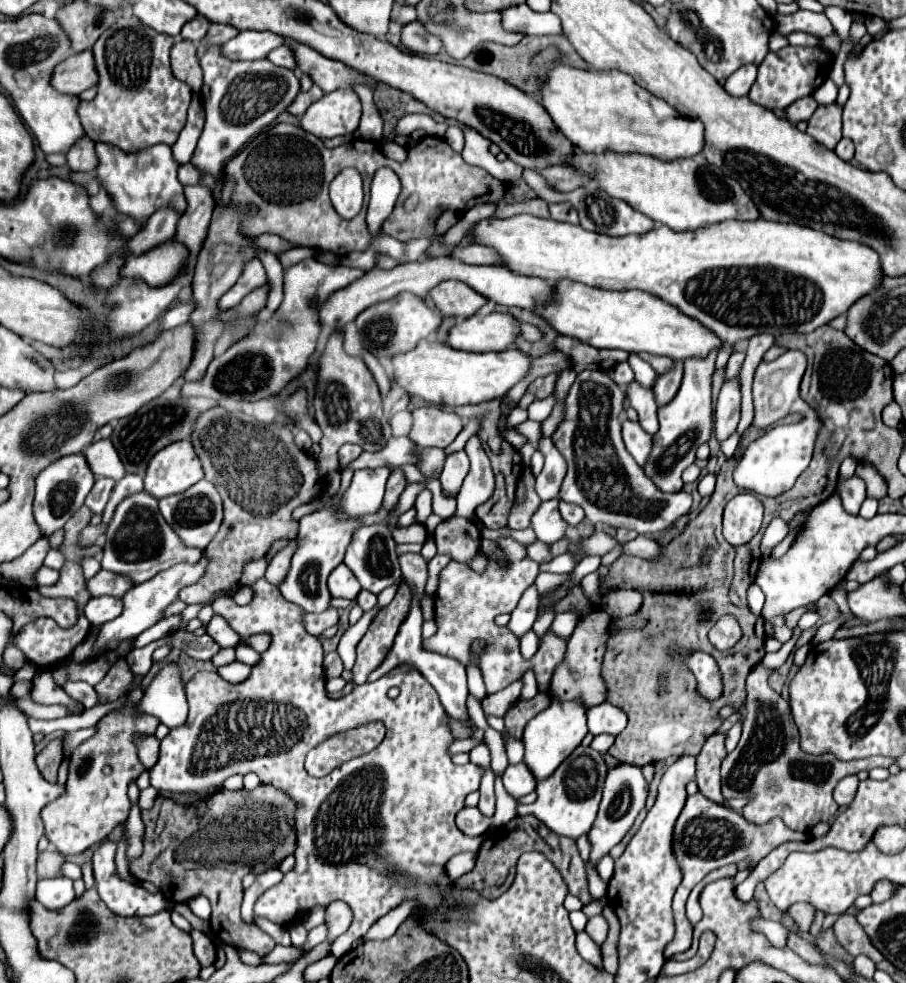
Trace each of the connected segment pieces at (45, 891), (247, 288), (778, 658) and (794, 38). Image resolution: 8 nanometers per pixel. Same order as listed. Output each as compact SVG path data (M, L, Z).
M53 877L53 879L39 879L35 899L43 903L47 909L61 909L67 903L75 899L73 881L65 877Z
M253 257L253 259L249 259L245 263L245 267L243 267L239 279L237 279L237 283L217 301L217 307L221 311L227 311L227 309L239 305L241 299L247 293L251 293L251 289L261 287L261 283L267 283L267 275L265 275L265 269L263 269L261 261L257 257Z
M795 629L793 639L791 639L791 641L787 641L787 643L777 651L777 653L767 653L767 655L763 657L763 661L761 661L761 665L763 665L765 669L779 669L779 667L785 663L785 659L789 657L791 649L795 647L795 641L797 641L799 633L801 633L801 629Z
M793 31L793 33L789 33L787 35L787 41L789 43L797 43L797 45L805 45L805 47L809 47L809 45L819 45L821 41L815 37L815 35L809 35L809 33L803 33L803 31Z

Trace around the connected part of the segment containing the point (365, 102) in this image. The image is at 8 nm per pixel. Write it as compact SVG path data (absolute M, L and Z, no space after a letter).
M357 85L355 93L361 99L361 107L363 107L359 129L355 131L355 137L377 143L383 137L383 119L381 119L379 109L373 103L373 93L365 85Z

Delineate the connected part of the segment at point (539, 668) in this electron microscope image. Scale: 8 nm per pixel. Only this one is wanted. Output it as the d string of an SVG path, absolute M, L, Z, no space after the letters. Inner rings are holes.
M499 537L495 543L505 555L503 565L489 559L485 571L477 573L463 563L451 561L439 573L439 585L435 591L437 633L429 639L423 639L423 649L431 649L433 653L451 657L467 667L473 657L473 649L471 649L473 641L485 641L485 649L477 659L477 667L481 669L487 695L505 689L513 681L521 679L527 671L535 673L539 693L549 693L553 673L565 659L569 637L559 637L549 629L541 637L537 653L531 659L523 659L519 651L519 639L507 627L495 625L495 617L499 613L511 613L525 589L534 583L539 573L539 564L528 556L525 545L517 543L511 537Z

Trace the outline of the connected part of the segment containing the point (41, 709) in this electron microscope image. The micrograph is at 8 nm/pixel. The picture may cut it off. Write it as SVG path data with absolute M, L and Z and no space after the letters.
M17 699L17 709L27 715L27 717L33 717L33 719L57 719L57 717L65 717L69 715L65 707L61 705L41 705L41 703L35 703L33 699Z

